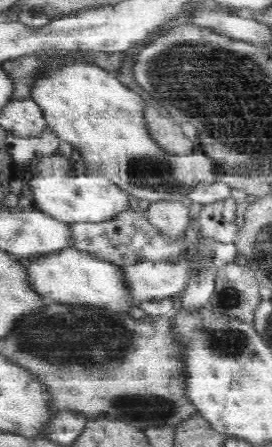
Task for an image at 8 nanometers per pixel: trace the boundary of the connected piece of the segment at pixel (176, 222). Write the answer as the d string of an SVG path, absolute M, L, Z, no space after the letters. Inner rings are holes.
M165 202L151 205L145 216L158 235L177 241L186 235L190 221L188 210L183 204Z

